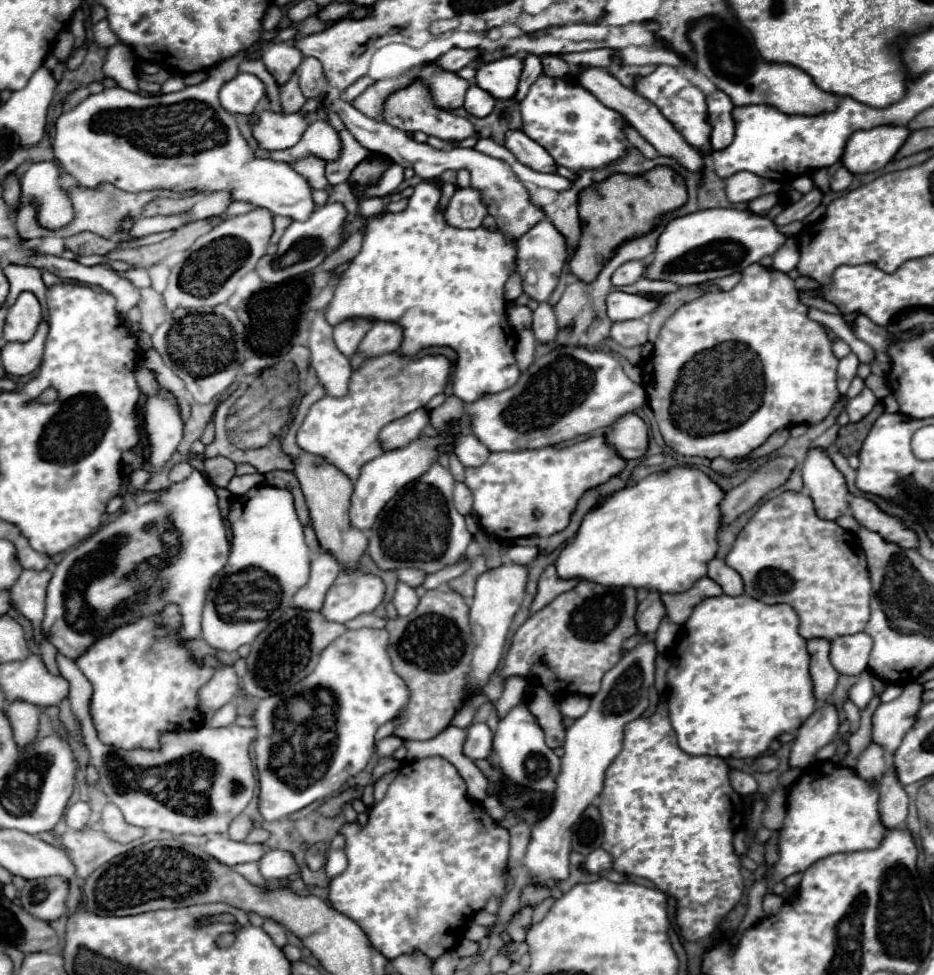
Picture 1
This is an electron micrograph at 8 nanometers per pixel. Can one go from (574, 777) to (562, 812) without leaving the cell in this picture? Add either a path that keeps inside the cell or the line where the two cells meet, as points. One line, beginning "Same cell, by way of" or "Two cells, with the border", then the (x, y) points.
Same cell, by way of (569, 794)

